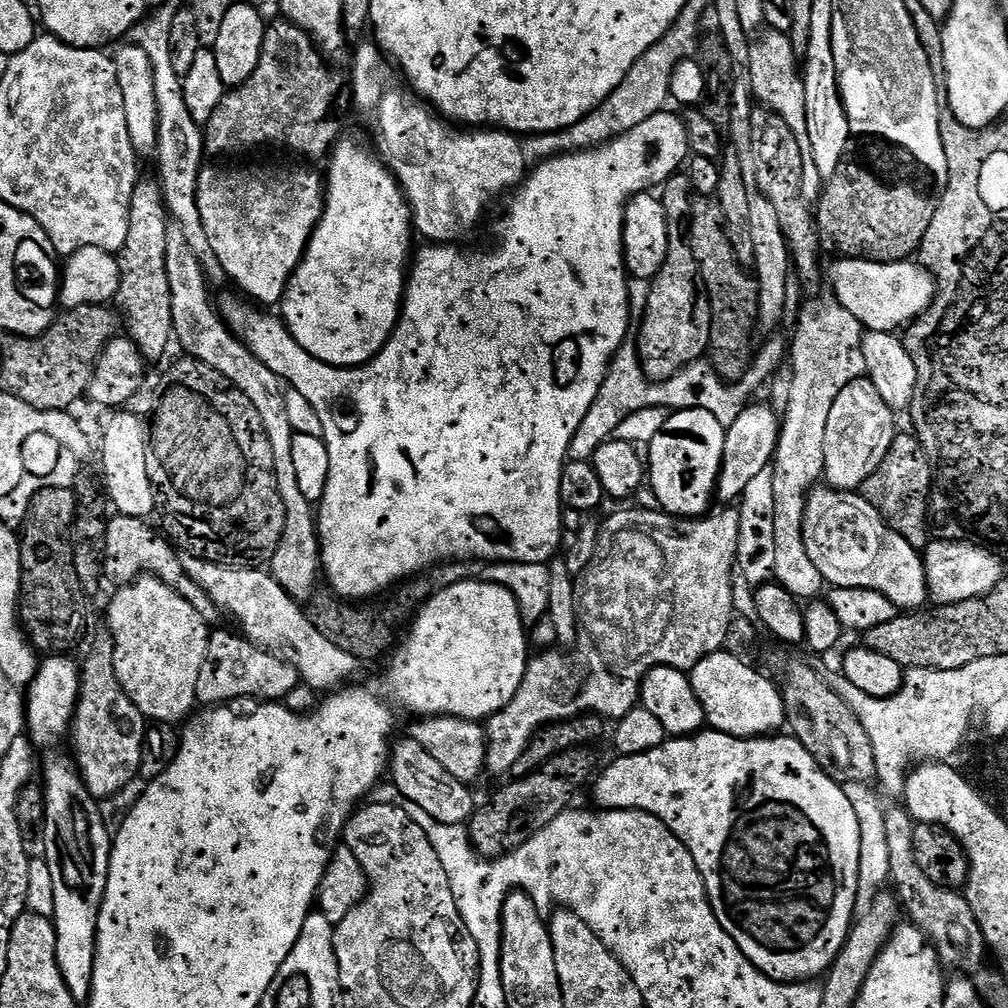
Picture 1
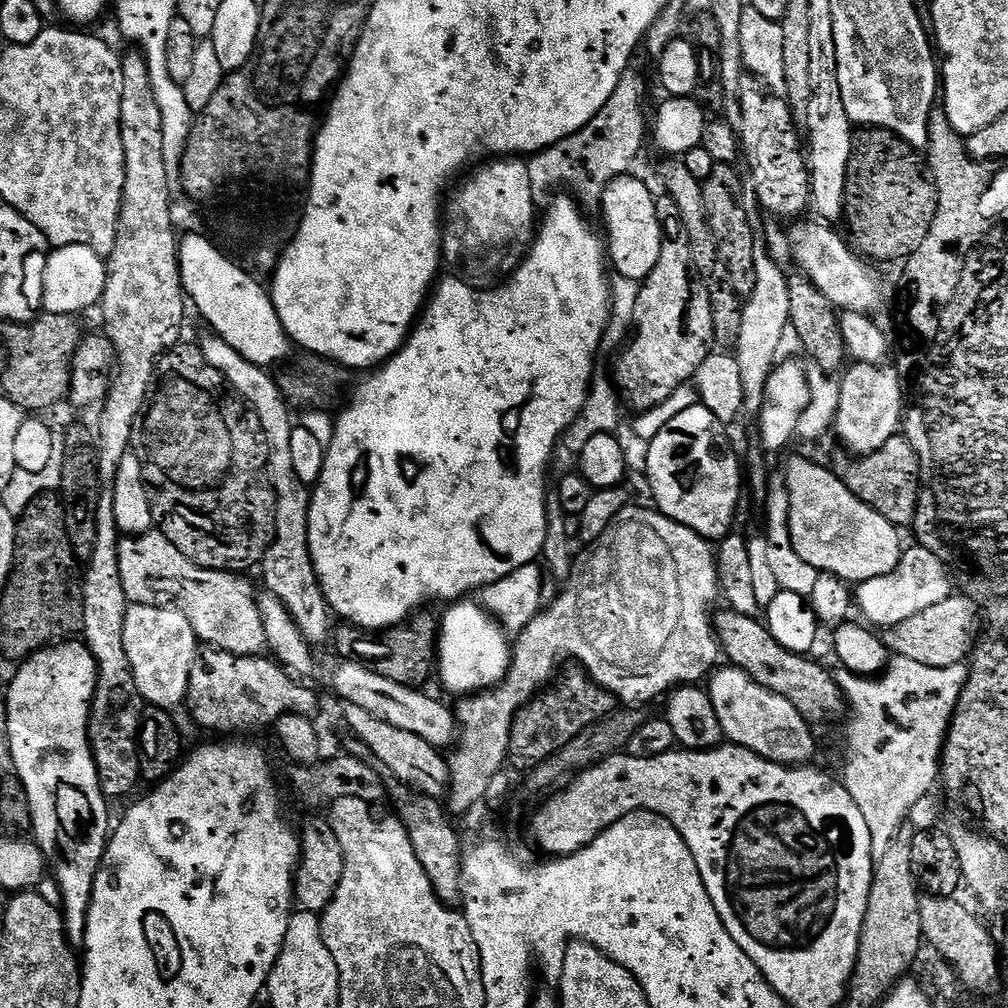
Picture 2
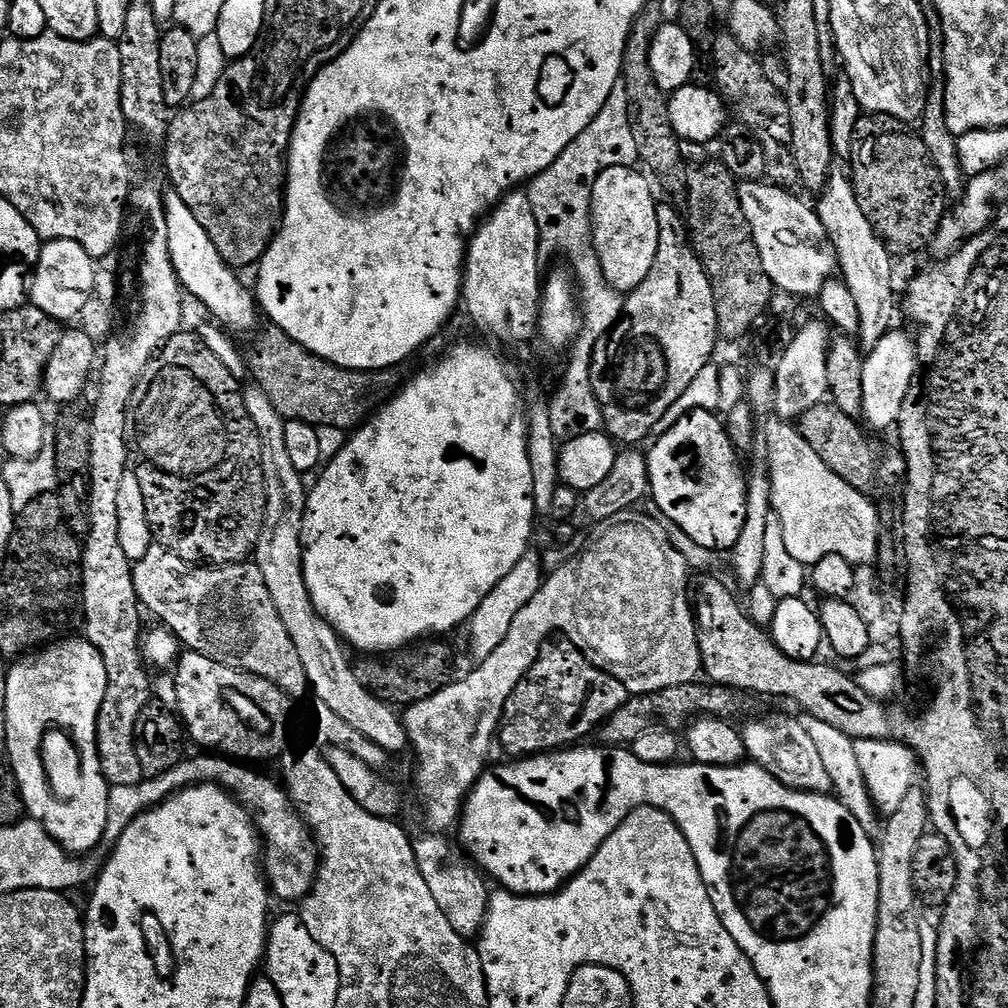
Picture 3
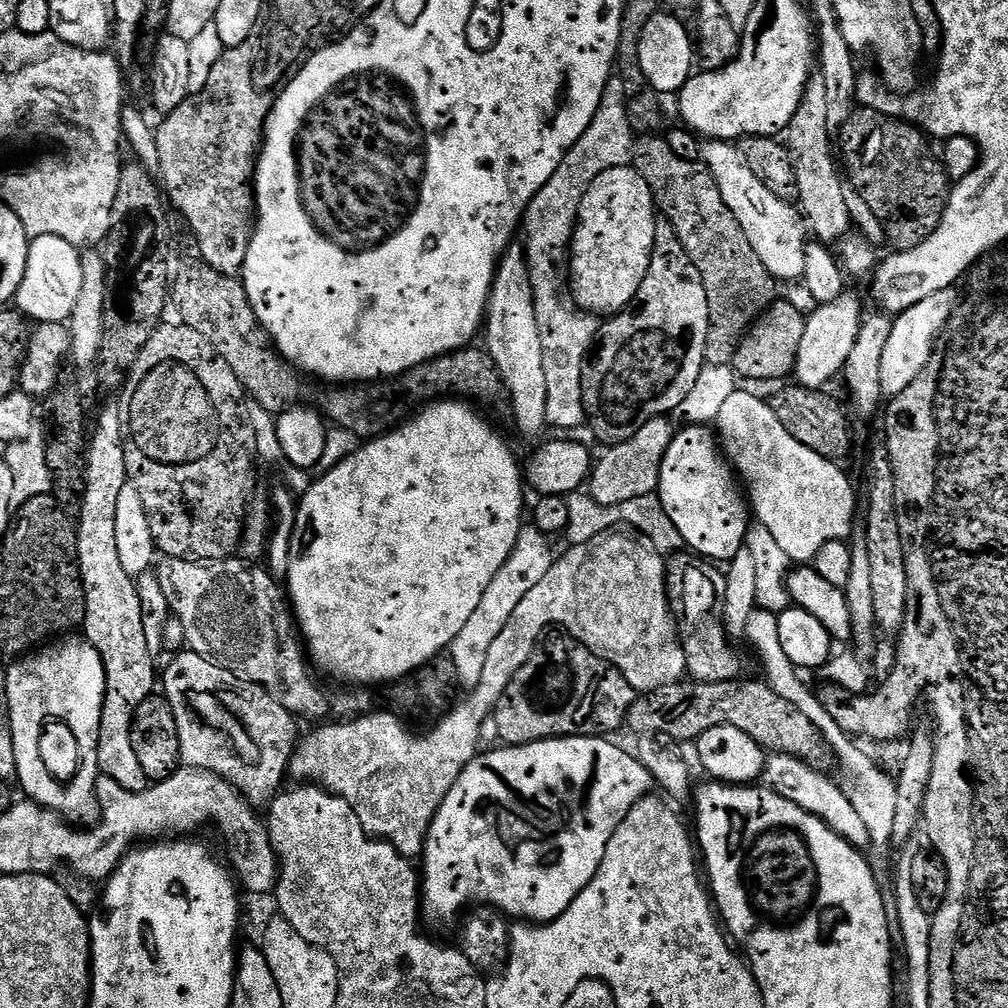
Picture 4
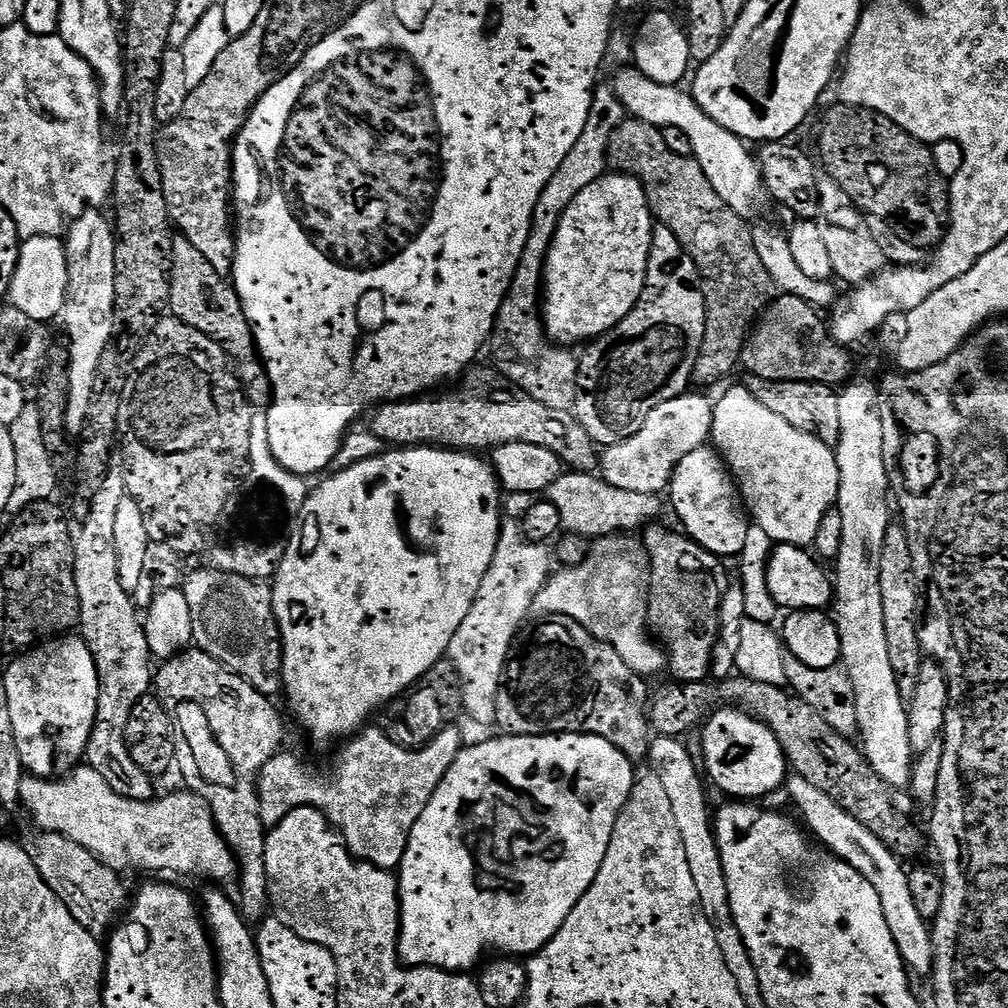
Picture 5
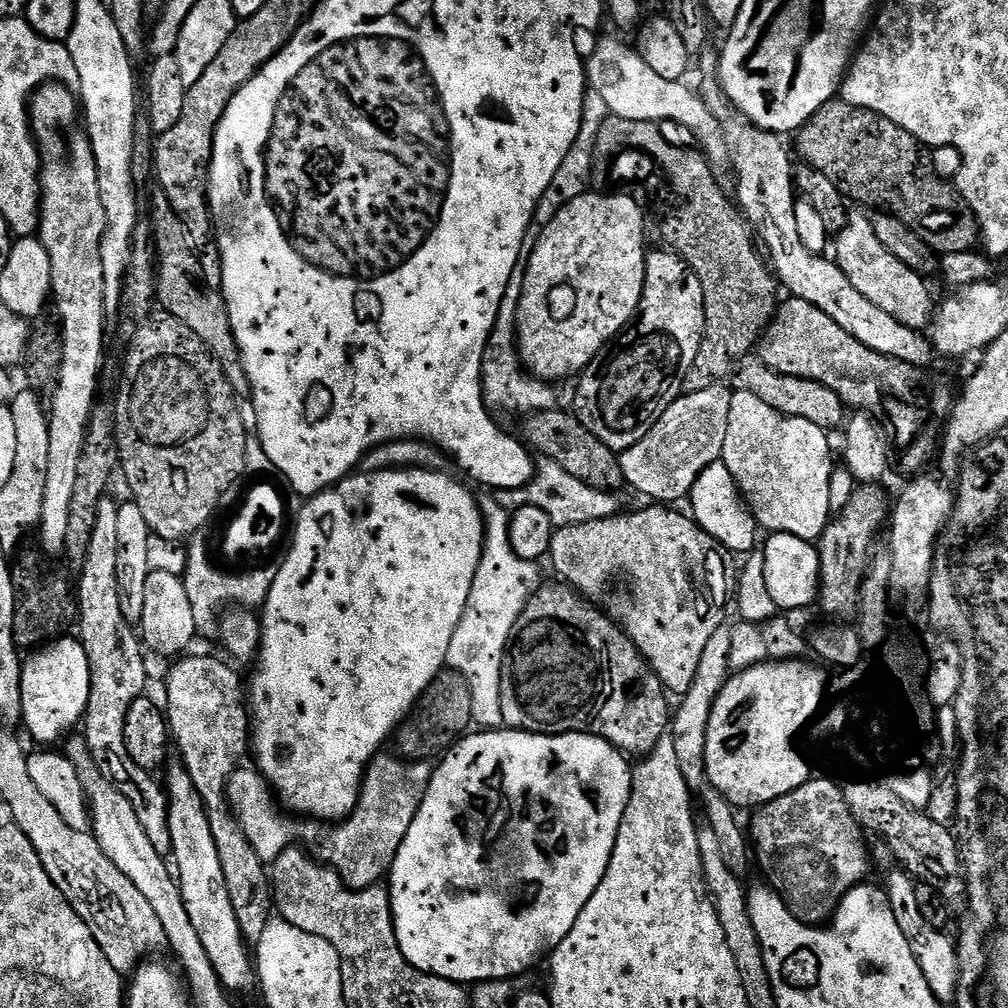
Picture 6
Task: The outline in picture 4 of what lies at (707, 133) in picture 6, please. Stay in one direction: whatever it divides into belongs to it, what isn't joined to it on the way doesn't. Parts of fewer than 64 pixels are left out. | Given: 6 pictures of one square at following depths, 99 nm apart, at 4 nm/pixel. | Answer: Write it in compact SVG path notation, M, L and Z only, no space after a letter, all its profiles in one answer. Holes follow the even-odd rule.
M723 140L705 143L702 160L714 174L718 190L722 190L722 202L730 206L730 214L738 218L738 226L742 226L742 234L746 234L750 246L754 246L754 254L762 258L762 266L766 266L766 270L770 270L777 281L799 281L806 266L806 221L803 215L789 201L775 196L756 177L754 170L746 166L746 158L735 143Z

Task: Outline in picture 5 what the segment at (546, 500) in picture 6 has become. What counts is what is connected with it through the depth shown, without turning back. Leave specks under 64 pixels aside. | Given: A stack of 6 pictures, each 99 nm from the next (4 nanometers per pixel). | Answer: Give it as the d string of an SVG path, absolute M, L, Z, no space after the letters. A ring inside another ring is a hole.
M596 474L561 475L560 479L548 488L546 499L554 506L558 506L563 531L585 538L636 534L661 519L659 495L634 494L634 490L618 490L618 486L610 486Z

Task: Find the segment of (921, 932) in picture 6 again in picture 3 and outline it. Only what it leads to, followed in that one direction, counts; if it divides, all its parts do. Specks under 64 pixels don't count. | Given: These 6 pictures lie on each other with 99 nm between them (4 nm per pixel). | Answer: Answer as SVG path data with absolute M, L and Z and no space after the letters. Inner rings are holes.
M768 716L765 720L752 720L748 725L743 726L742 735L747 759L751 763L765 768L774 778L778 778L778 782L782 782L788 788L793 788L795 792L818 792L821 794L832 792L830 774L824 769L822 757L818 754L814 742L811 741L810 734L806 734L806 730L802 730L799 719L791 720L788 716Z

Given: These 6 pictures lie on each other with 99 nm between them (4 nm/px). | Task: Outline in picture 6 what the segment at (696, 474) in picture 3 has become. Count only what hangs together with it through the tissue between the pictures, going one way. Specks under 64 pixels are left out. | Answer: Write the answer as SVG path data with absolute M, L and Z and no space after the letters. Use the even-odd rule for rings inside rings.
M713 462L700 471L700 475L692 481L691 500L692 519L699 524L700 531L716 539L721 549L729 548L732 552L744 552L743 554L751 553L755 549L752 547L756 544L756 532L758 533L756 518L746 507L730 470L723 462Z

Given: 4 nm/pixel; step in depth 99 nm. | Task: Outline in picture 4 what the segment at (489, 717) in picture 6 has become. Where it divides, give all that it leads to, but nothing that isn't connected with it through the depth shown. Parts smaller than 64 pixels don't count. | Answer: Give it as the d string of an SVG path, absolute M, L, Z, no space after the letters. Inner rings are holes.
M525 523L518 534L518 542L514 542L514 550L510 558L506 558L502 570L494 574L494 582L486 586L486 594L482 594L482 602L478 602L478 610L470 614L470 622L466 622L466 626L462 626L462 630L458 633L458 638L454 638L450 646L450 659L458 666L458 678L465 689L471 690L478 686L494 638L502 634L518 602L522 602L522 598L526 598L526 594L530 594L530 590L534 590L534 586L542 582L542 578L546 578L554 561L552 544L553 541L549 536L538 530L535 524Z

